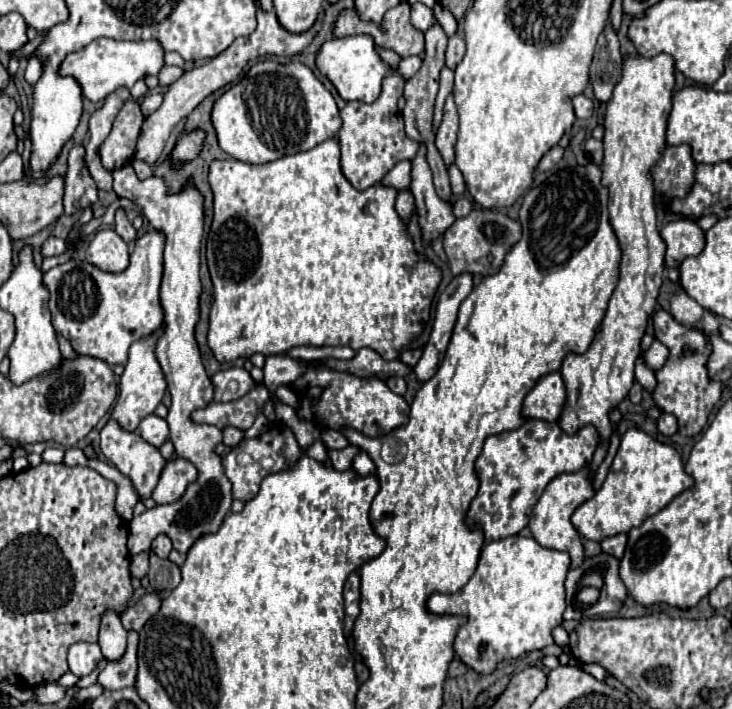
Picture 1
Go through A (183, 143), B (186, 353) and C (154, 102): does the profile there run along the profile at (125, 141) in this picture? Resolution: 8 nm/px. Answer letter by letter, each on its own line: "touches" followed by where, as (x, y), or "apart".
A: apart
B: touches (122, 166)
C: touches (141, 110)

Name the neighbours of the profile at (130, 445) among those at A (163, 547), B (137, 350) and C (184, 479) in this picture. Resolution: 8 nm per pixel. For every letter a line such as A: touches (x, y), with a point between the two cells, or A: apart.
A: apart
B: touches (120, 426)
C: touches (158, 480)

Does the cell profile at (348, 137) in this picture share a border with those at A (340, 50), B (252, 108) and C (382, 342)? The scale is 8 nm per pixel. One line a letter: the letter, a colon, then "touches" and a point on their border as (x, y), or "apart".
A: touches (376, 98)
B: touches (341, 123)
C: touches (344, 174)

